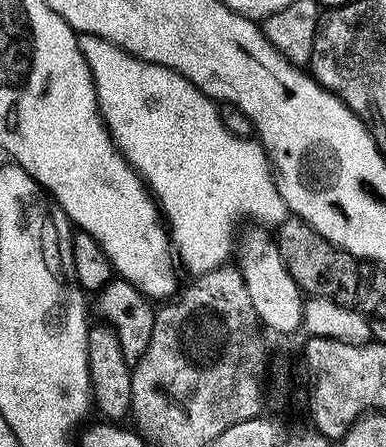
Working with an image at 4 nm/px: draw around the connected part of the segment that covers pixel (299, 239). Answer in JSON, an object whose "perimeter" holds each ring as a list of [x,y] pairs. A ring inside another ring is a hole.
{"perimeter":[[[288,217],[278,225],[277,242],[281,261],[285,269],[289,269],[289,277],[297,281],[304,296],[328,299],[339,307],[356,306],[360,268],[357,266],[355,256],[350,255],[348,251],[342,251],[337,245],[321,237],[321,233],[317,233],[317,229],[313,229],[304,219],[294,217]]]}

